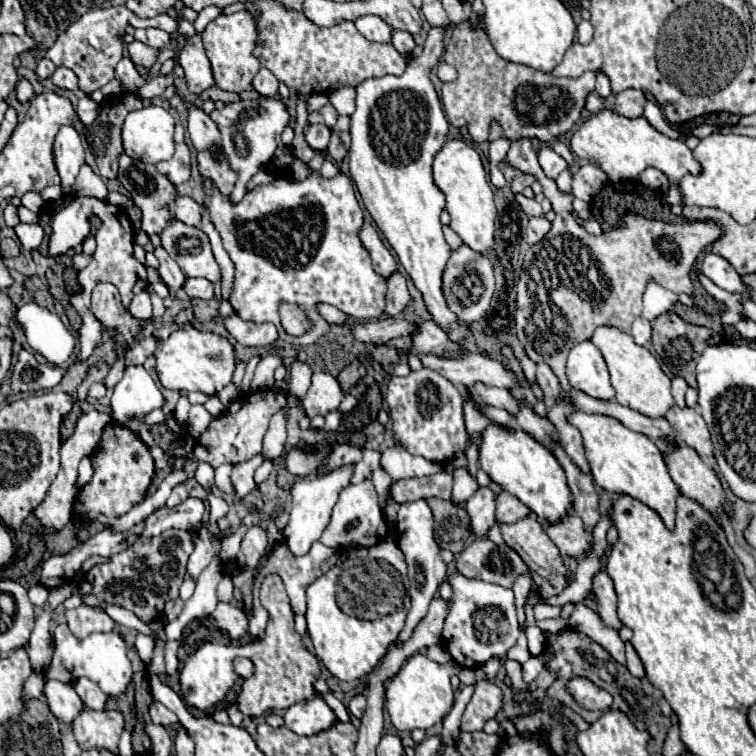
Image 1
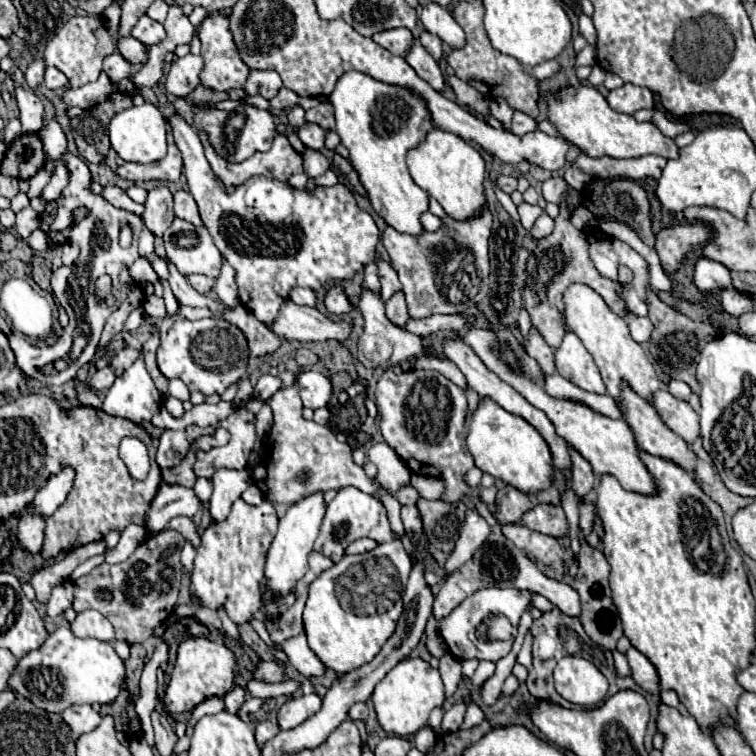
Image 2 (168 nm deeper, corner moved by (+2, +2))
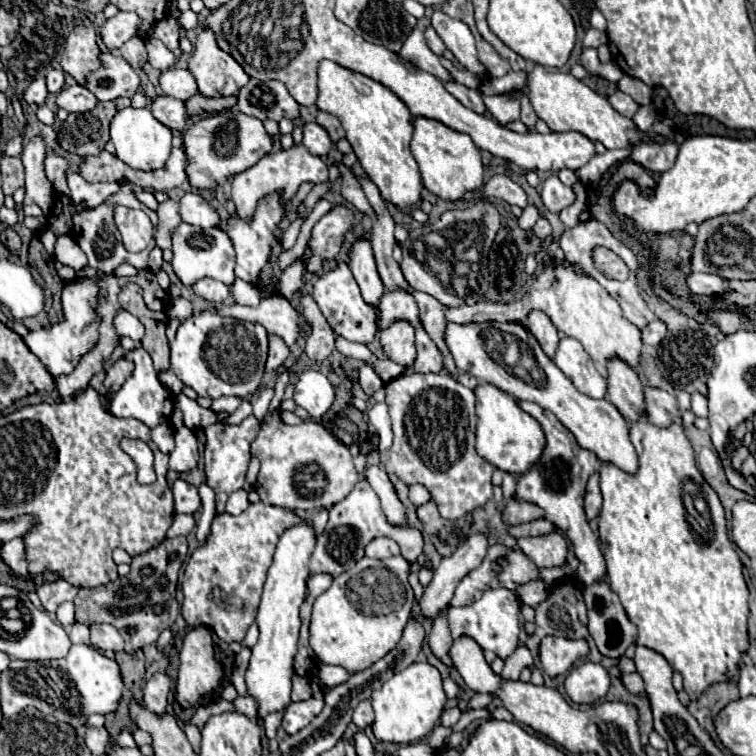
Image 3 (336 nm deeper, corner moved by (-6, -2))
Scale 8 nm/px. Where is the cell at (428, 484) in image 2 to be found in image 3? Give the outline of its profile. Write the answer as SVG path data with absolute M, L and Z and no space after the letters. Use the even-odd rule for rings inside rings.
M411 485L411 487L409 487L409 501L411 501L415 507L427 503L429 499L431 499L431 495L429 495L429 491L427 491L425 487L419 487L419 485Z

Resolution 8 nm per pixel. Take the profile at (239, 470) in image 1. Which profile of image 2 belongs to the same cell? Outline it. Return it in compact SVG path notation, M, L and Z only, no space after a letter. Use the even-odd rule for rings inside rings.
M237 499L227 521L213 521L201 537L201 547L197 549L195 569L189 583L189 589L201 599L201 605L211 609L225 605L231 621L237 625L249 621L261 607L259 581L263 579L265 553L275 531L277 515L273 505L267 501L259 507L251 507L243 499Z

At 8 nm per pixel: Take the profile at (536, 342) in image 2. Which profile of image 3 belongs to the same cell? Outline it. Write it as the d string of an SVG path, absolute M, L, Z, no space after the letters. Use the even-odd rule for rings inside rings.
M531 311L527 317L527 329L537 337L541 349L553 357L555 347L559 343L559 331L553 325L553 321L543 313L543 311Z

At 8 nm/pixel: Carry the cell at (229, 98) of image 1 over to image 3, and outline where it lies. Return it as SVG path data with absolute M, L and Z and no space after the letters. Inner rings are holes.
M193 95L191 99L185 101L187 115L189 117L203 117L203 115L213 115L225 109L231 109L235 105L233 97L219 97L219 99L207 99L203 95Z

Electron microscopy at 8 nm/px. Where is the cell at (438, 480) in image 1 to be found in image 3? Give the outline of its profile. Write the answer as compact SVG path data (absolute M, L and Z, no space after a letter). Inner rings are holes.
M277 409L265 419L257 439L251 443L251 455L261 461L255 491L265 505L277 505L291 511L333 507L345 499L357 483L357 471L349 449L323 425L317 425L315 421L285 425L279 413L281 411Z

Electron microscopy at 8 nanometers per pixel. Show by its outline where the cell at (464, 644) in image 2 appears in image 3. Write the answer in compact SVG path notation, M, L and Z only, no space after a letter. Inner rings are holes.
M489 589L483 593L481 599L473 601L471 605L465 607L449 607L447 619L449 619L449 629L453 637L467 635L473 637L481 649L489 649L497 653L501 659L507 659L519 643L519 615L521 615L521 601L515 591L509 589Z

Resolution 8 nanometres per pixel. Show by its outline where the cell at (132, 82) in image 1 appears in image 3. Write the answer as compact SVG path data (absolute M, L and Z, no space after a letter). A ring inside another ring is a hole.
M109 51L99 55L101 67L91 71L83 83L99 101L113 101L117 97L133 97L139 87L139 77L131 65Z

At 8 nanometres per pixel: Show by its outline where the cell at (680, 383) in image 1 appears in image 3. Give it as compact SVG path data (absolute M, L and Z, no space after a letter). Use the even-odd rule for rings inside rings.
M701 393L691 395L691 411L697 417L707 417L707 399Z

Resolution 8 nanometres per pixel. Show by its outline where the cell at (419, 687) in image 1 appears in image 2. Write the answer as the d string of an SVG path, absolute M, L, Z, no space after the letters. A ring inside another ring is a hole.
M407 657L399 661L375 687L373 691L373 705L377 713L379 725L393 735L407 737L417 733L421 727L425 727L429 713L435 707L441 707L445 703L445 687L441 681L439 669L431 667L421 657Z

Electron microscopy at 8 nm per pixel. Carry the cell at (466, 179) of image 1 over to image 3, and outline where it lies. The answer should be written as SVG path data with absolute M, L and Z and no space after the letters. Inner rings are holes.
M413 117L411 153L419 165L425 187L445 201L459 201L465 191L477 191L483 187L483 163L479 149L469 135L451 129L441 121Z

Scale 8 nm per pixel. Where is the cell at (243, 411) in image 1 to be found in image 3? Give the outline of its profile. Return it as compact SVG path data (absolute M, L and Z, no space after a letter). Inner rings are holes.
M249 415L241 425L221 425L215 423L211 427L205 429L207 435L207 445L205 445L205 473L207 473L207 485L211 485L211 489L217 495L217 513L225 513L225 501L227 497L241 489L245 483L245 473L251 461L251 453L249 453L249 445L255 439L259 431L259 421Z

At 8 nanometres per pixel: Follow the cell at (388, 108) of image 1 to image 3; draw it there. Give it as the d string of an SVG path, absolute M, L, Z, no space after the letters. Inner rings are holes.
M329 59L319 61L317 89L319 93L315 105L319 111L339 119L361 167L379 187L381 195L393 205L415 207L415 203L421 201L421 175L409 151L411 113L405 103L385 85Z

